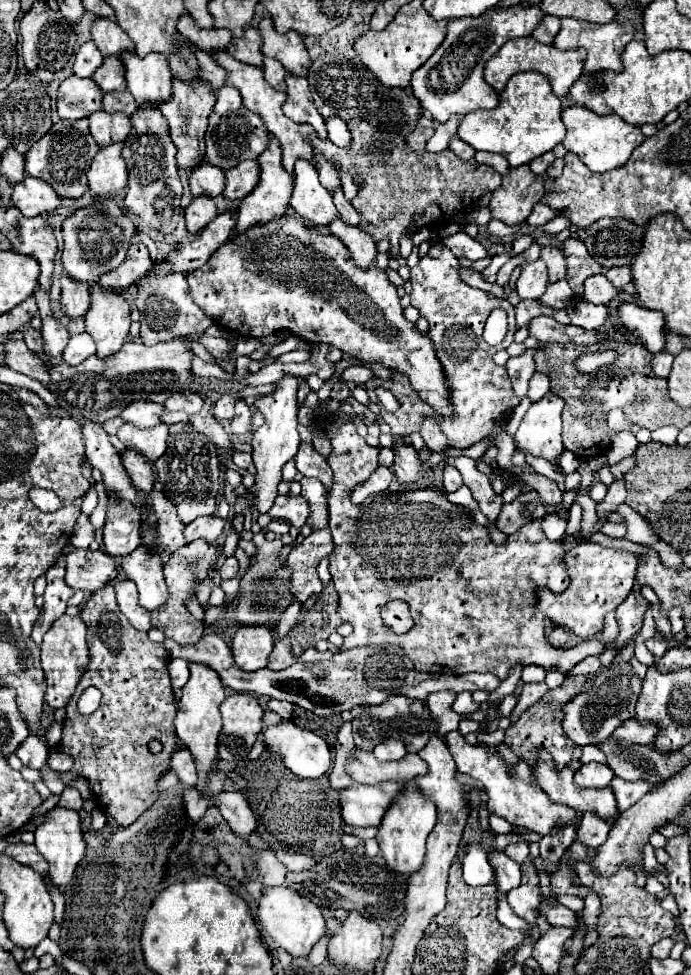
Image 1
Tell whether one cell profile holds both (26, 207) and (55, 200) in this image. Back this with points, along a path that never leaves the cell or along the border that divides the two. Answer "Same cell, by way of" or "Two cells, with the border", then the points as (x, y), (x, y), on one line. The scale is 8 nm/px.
Same cell, by way of (38, 202)

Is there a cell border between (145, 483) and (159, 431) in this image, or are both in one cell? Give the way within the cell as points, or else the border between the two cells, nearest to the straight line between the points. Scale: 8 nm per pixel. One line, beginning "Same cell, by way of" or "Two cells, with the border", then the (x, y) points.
Two cells, with the border (126, 448), (132, 449), (133, 451), (137, 451), (137, 453), (140, 453), (141, 455), (143, 455), (144, 458), (147, 458), (152, 464), (154, 464)

